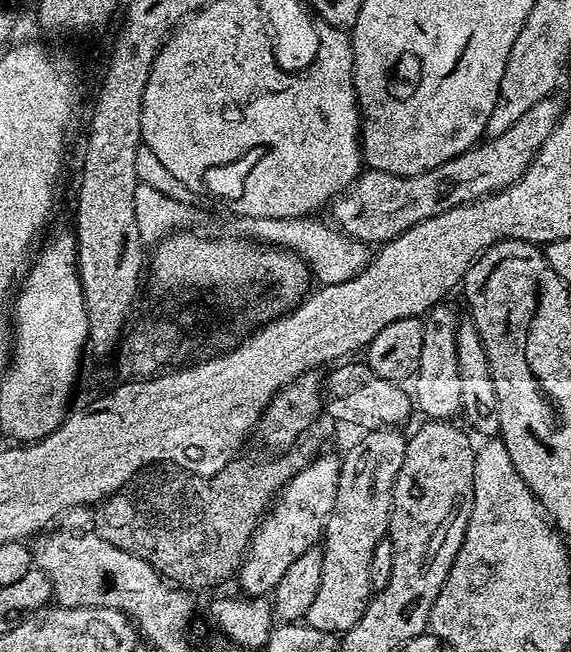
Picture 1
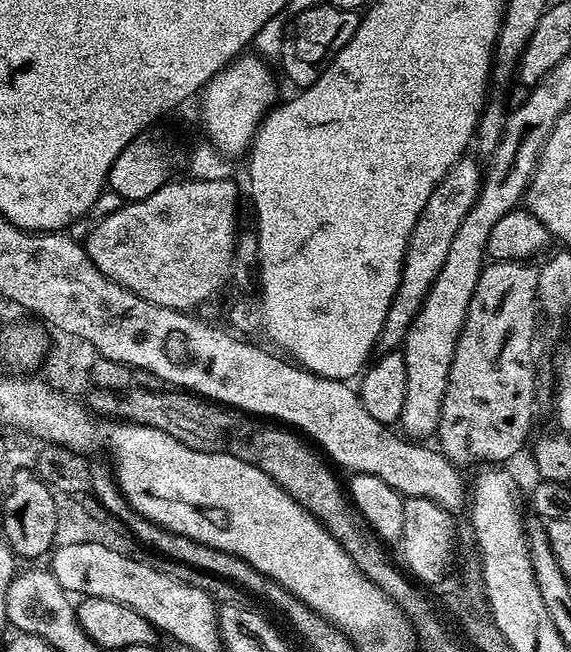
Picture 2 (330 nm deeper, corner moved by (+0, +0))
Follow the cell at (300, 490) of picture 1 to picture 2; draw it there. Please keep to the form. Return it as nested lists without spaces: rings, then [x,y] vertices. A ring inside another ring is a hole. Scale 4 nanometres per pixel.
[[[465,154],[460,157],[450,170],[434,186],[434,194],[426,198],[426,206],[422,206],[422,214],[418,214],[418,222],[414,222],[414,230],[408,239],[402,274],[394,298],[390,302],[390,310],[386,314],[386,322],[382,326],[382,334],[378,341],[384,350],[396,350],[403,345],[404,335],[414,322],[434,278],[438,278],[438,270],[442,270],[442,262],[446,262],[446,253],[450,251],[450,242],[454,242],[454,234],[458,234],[458,226],[466,218],[470,206],[480,193],[482,179],[482,164],[475,155]]]

